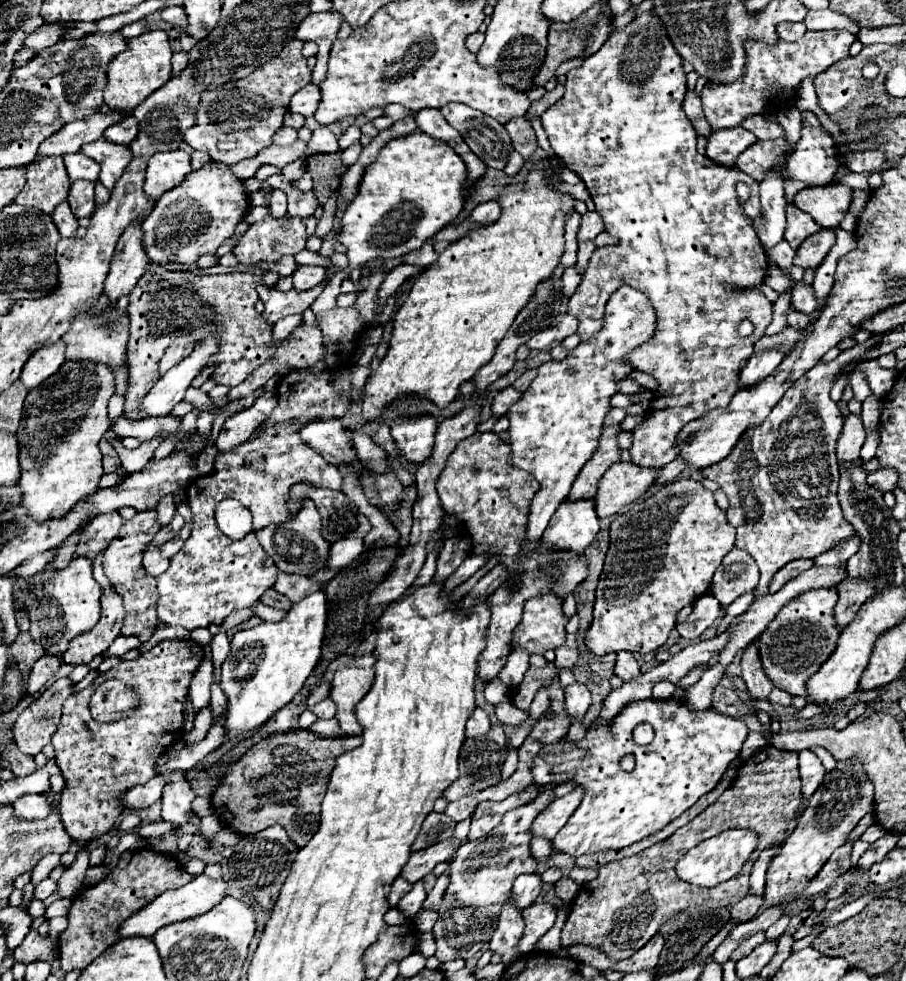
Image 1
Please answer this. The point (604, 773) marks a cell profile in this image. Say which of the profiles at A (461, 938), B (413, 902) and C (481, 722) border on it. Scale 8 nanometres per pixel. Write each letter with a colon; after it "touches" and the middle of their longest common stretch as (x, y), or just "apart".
A: touches (549, 782)
B: apart
C: apart

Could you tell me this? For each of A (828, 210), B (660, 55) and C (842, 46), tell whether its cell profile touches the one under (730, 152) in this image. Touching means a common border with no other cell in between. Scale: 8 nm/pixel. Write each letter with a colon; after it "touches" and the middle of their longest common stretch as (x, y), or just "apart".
A: apart
B: touches (717, 162)
C: touches (726, 127)

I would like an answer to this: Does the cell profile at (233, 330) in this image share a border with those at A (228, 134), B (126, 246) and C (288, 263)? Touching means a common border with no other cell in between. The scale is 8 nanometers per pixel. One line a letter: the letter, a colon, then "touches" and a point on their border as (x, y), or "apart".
A: apart
B: touches (138, 279)
C: touches (274, 271)

